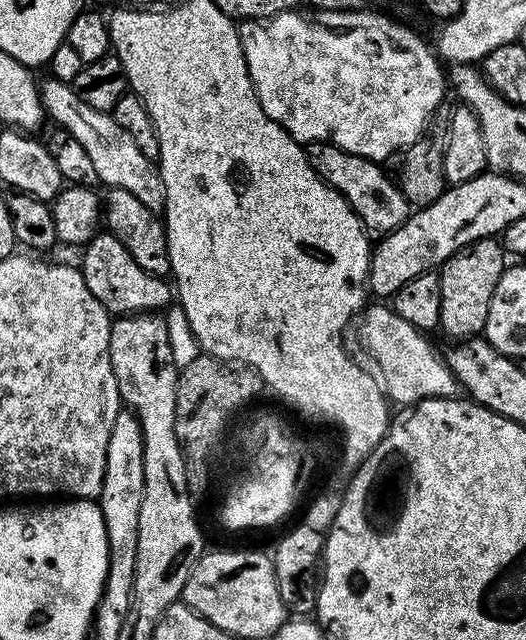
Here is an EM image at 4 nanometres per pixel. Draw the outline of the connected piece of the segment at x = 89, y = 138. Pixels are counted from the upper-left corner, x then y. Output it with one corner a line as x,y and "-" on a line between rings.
54,76
42,79
39,86
39,101
43,104
46,117
55,121
54,125
65,133
71,134
73,140
80,142
85,152
93,160
93,168
97,172
100,183
107,188
125,188
145,204
145,208
159,212
164,209
163,181
159,175
159,167
135,143
135,134
121,128
117,120
108,111
89,108
72,86

